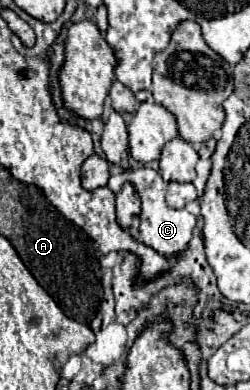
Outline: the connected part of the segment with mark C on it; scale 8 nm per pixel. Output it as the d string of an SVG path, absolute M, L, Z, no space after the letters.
M143 166L143 168L133 170L133 172L111 176L107 187L116 194L125 182L131 182L141 196L141 208L143 208L141 210L141 234L139 234L137 240L155 248L159 254L163 254L169 260L181 256L189 248L189 242L193 238L193 228L197 224L197 216L187 212L187 210L175 210L175 208L167 206L167 202L165 202L165 182L163 182L161 174L153 168Z

